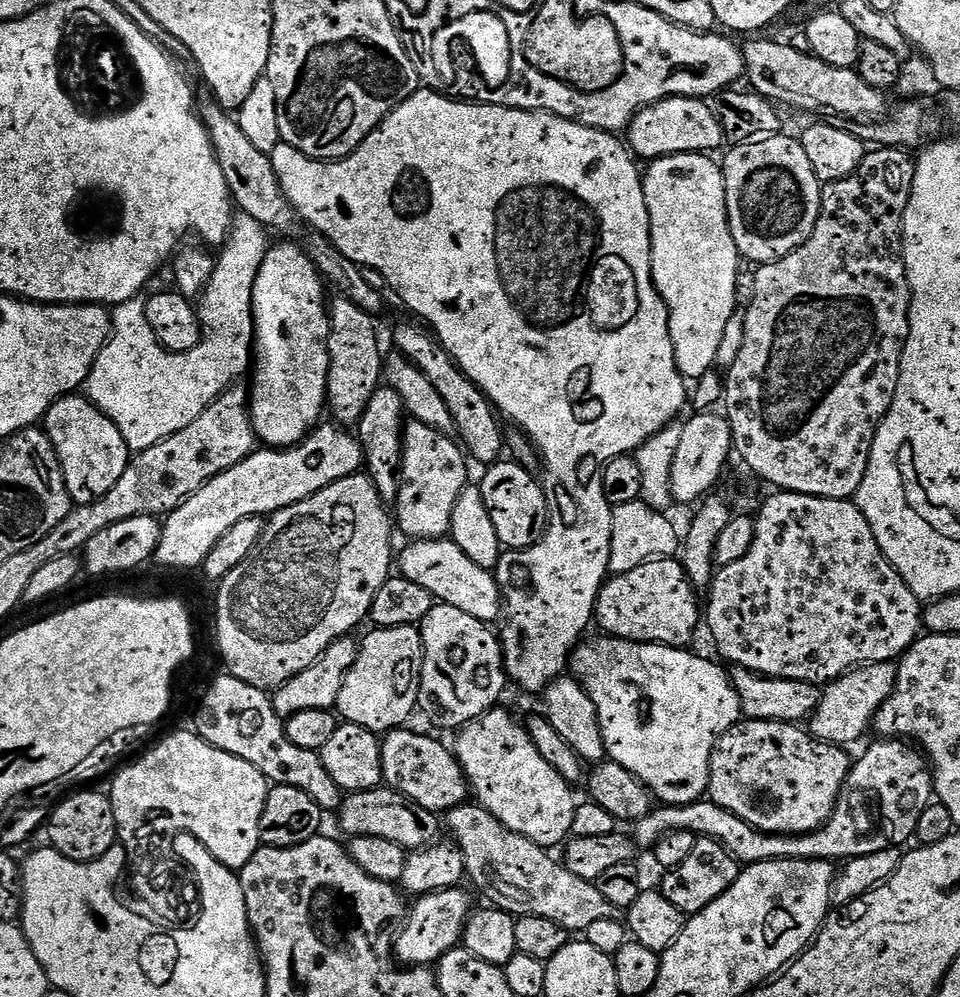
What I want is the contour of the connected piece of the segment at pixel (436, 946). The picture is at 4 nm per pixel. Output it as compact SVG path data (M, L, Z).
M457 886L441 892L429 892L427 896L419 897L413 908L411 905L402 924L404 929L398 932L394 940L394 956L401 965L435 965L446 953L463 941L464 928L474 905L468 901L468 896L462 889L463 887Z

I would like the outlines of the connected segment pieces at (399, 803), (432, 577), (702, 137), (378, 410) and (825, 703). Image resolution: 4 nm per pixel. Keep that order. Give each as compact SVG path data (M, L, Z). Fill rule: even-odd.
M381 786L365 792L353 792L343 797L338 809L340 828L348 838L369 836L370 838L386 838L386 842L394 842L406 850L427 848L437 843L436 836L442 832L442 820L439 815L422 806L412 803L392 788Z
M441 538L438 540L412 540L404 548L404 553L398 556L398 572L405 580L418 582L418 586L423 586L425 590L430 590L430 594L441 604L458 606L458 610L470 614L470 618L478 618L483 624L495 625L496 619L502 616L502 597L500 587L495 575L489 569L482 566L474 566L466 554L451 538Z
M667 96L649 108L640 109L626 129L626 143L641 161L651 162L687 152L712 154L725 139L722 126L712 113L711 103L695 96Z
M387 386L380 387L370 398L366 414L362 414L358 425L358 439L364 445L364 463L366 475L374 482L384 503L395 505L400 493L400 478L404 466L404 429L406 413L402 398ZM360 431L360 432L359 432Z
M892 662L861 664L847 675L841 676L839 680L832 681L821 691L820 704L815 714L810 717L811 735L823 743L837 746L858 743L867 734L868 728L870 732L876 719L876 712L895 690L897 675L897 665Z

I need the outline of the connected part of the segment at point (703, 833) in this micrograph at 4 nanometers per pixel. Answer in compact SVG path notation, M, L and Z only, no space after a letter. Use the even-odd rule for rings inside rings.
M884 738L879 741L881 744L872 744L864 752L864 757L860 761L853 763L851 765L848 780L844 783L844 789L840 791L840 797L836 803L836 808L832 811L832 816L826 823L824 823L823 828L819 828L817 832L807 832L804 836L776 836L772 832L763 832L758 830L754 826L750 826L742 818L738 818L734 814L730 814L730 810L726 810L722 806L718 806L712 801L711 798L701 798L695 800L693 804L669 804L667 806L658 806L653 809L653 812L649 814L646 818L635 821L634 828L634 839L636 842L637 849L648 850L655 849L655 846L659 840L666 838L666 834L671 832L677 832L678 830L686 830L687 832L695 832L697 837L707 838L710 840L716 840L721 844L722 847L727 850L732 857L737 860L741 865L747 866L750 864L757 864L758 862L766 862L767 860L831 860L833 862L847 862L855 858L855 856L861 856L862 854L878 854L878 850L886 850L887 848L895 848L897 846L907 845L907 840L910 841L916 835L916 827L918 826L918 818L922 818L922 810L926 810L929 804L933 803L934 800L934 781L932 779L932 769L930 767L929 761L925 759L923 755L920 756L915 752L913 745L911 743L905 742L900 738Z

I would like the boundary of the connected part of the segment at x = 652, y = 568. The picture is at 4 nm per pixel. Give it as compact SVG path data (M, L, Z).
M679 559L651 560L638 570L630 570L621 576L612 576L605 580L600 596L596 600L595 619L605 633L618 640L633 640L635 644L668 644L671 648L682 648L691 645L696 627L702 624L702 604L696 601L698 589L686 574L684 565Z

